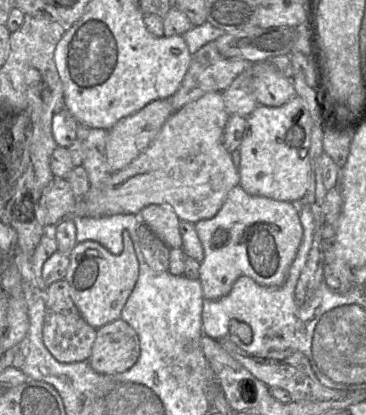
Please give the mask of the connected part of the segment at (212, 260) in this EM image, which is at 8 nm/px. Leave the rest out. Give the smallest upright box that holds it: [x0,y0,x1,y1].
[194,185,303,301]

